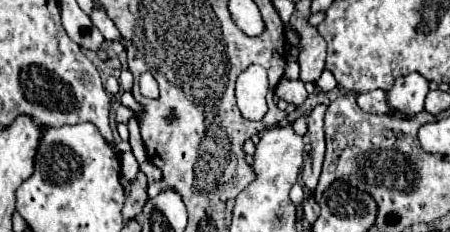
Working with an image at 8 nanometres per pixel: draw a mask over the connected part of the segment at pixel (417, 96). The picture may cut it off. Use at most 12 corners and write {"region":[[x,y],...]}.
{"region":[[413,72],[399,76],[387,92],[395,114],[423,112],[429,80]]}

